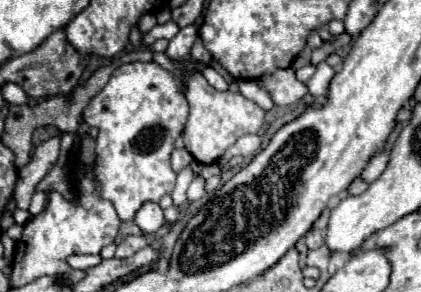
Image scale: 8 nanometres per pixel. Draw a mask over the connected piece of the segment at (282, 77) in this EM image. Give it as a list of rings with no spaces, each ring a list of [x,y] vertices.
[[[292,68],[276,70],[272,76],[258,80],[258,84],[272,96],[274,104],[278,104],[278,106],[290,106],[308,92],[306,84],[296,78]]]

